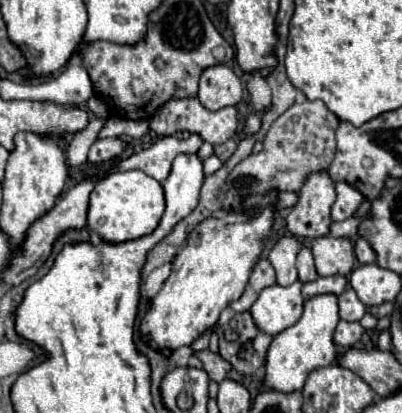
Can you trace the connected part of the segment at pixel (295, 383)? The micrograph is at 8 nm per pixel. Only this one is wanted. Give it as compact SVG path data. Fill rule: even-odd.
M321 294L313 296L305 302L303 316L283 332L279 332L269 350L267 350L267 364L265 364L265 386L271 390L301 390L309 372L329 366L335 362L335 344L333 344L333 330L339 322L339 306L337 296Z

